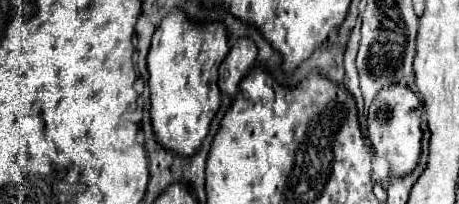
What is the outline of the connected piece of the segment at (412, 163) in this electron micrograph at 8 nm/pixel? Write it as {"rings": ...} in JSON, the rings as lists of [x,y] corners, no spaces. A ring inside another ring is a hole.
{"rings":[[[391,85],[387,89],[381,89],[369,107],[367,135],[373,143],[375,153],[389,163],[391,175],[407,175],[417,167],[417,159],[421,155],[421,137],[423,137],[421,113],[423,113],[423,103],[419,101],[417,93],[407,85]]]}

